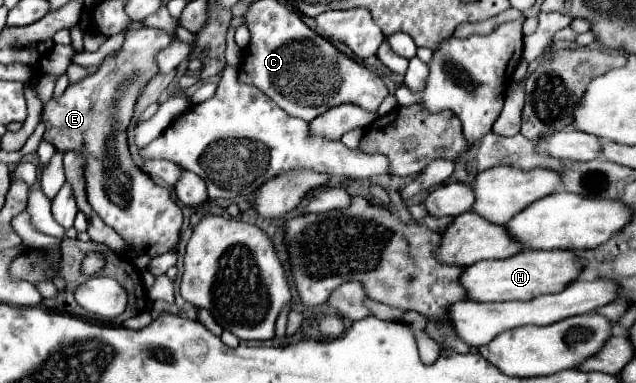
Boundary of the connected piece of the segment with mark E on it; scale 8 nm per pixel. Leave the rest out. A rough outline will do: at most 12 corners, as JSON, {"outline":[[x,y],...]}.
{"outline":[[131,29],[43,107],[45,141],[87,157],[87,199],[139,255],[183,211],[131,159],[127,125],[171,35]]}

